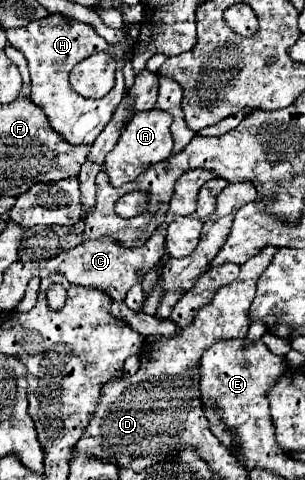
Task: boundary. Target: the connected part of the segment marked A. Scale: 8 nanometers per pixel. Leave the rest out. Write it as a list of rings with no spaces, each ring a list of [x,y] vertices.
[[[151,109],[151,111],[143,111],[143,113],[133,115],[133,119],[125,125],[123,135],[117,141],[115,149],[105,157],[105,171],[107,171],[113,187],[135,181],[151,165],[171,157],[171,151],[173,151],[173,137],[169,131],[171,121],[173,121],[173,117],[165,111],[159,111],[159,109]]]

